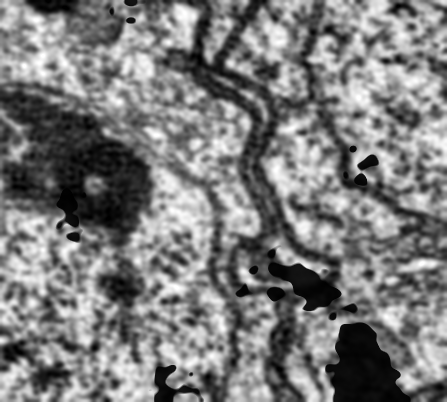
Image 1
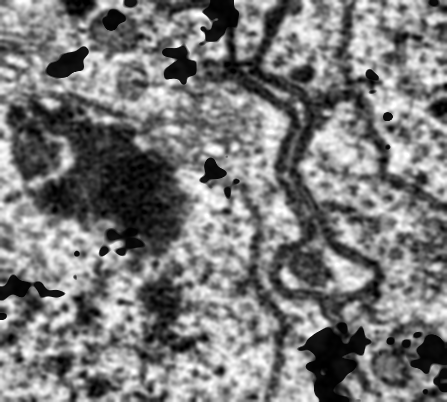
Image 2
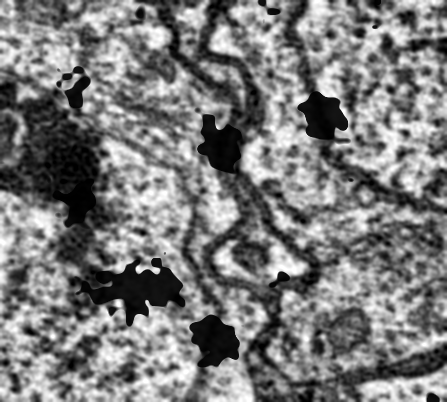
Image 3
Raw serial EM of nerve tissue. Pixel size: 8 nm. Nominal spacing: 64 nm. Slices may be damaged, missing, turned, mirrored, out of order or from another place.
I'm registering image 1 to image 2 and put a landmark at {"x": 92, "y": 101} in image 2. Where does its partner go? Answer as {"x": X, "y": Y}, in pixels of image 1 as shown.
{"x": 58, "y": 90}

